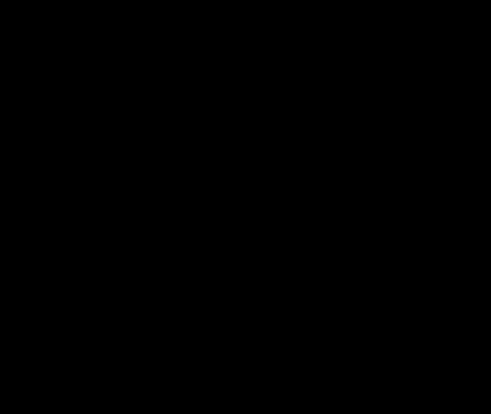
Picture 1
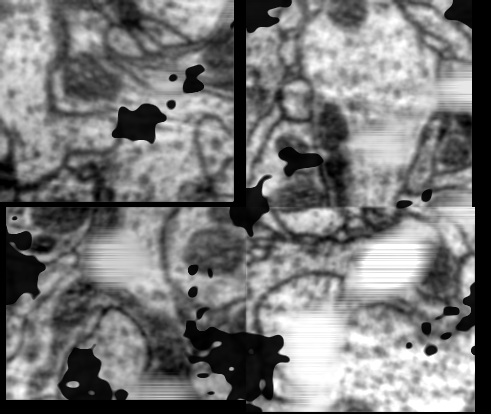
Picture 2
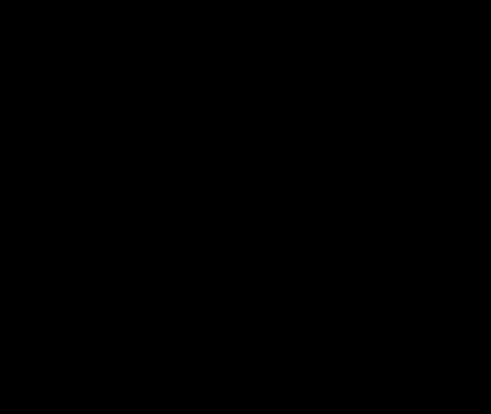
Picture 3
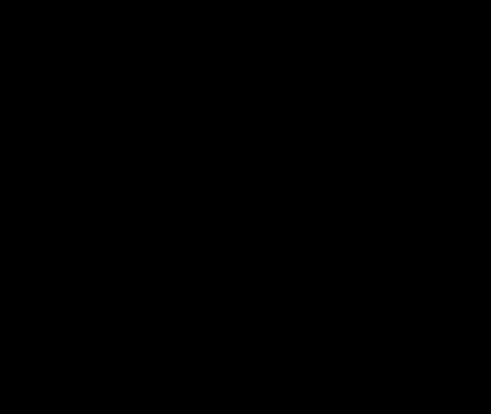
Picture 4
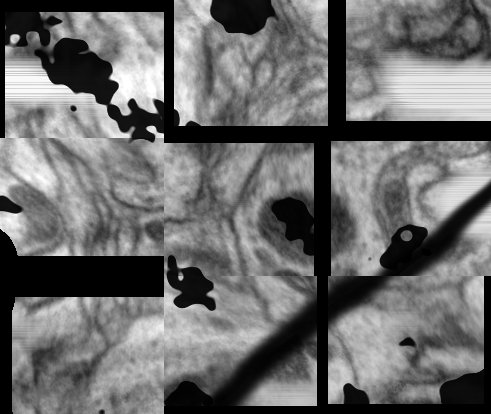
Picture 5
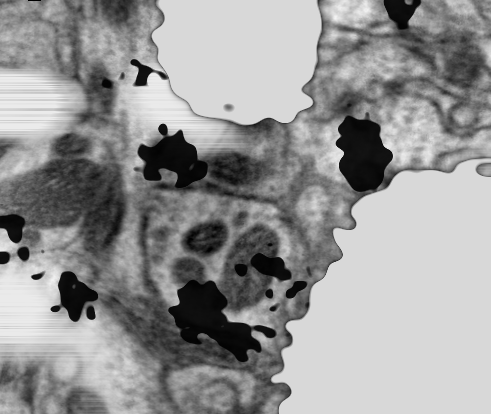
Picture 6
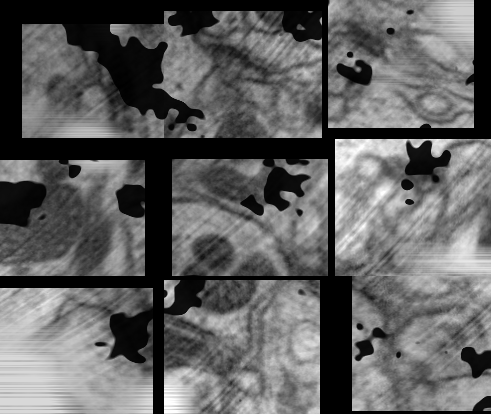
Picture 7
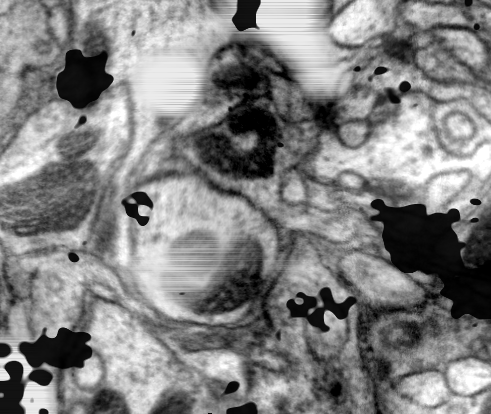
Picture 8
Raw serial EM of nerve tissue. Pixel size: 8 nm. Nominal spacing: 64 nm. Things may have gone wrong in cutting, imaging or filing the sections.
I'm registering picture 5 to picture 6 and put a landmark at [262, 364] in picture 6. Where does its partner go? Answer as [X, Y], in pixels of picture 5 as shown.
[395, 172]

